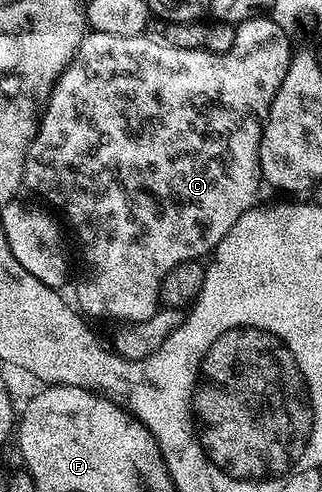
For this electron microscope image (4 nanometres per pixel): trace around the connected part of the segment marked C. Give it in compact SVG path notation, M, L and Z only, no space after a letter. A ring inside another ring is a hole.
M269 16L247 18L236 23L236 28L235 44L231 44L231 48L222 54L212 54L207 48L188 50L169 47L162 40L149 38L150 36L110 36L107 32L89 32L79 44L67 69L53 85L37 124L37 135L33 137L33 143L29 145L25 157L23 186L26 191L34 190L39 197L46 198L54 211L62 210L69 217L69 222L81 241L81 254L85 257L85 279L77 290L76 305L82 315L90 319L114 318L117 324L147 320L159 309L163 276L167 276L167 272L171 272L175 264L204 259L204 254L205 257L212 255L219 240L223 240L223 236L231 232L235 220L239 220L243 212L258 205L257 193L263 187L259 164L261 128L275 100L275 92L279 92L279 84L283 84L283 76L287 76L291 57L291 34L290 31L279 28L279 24L275 24Z

